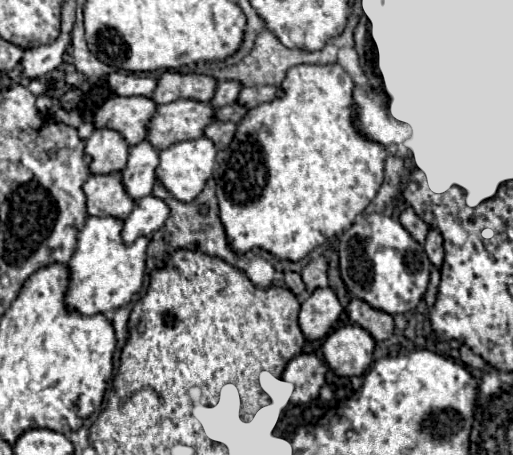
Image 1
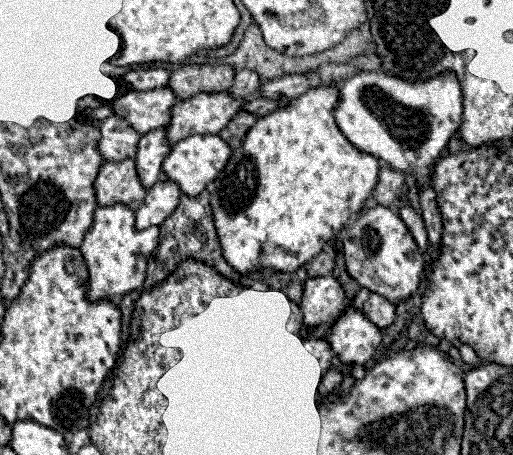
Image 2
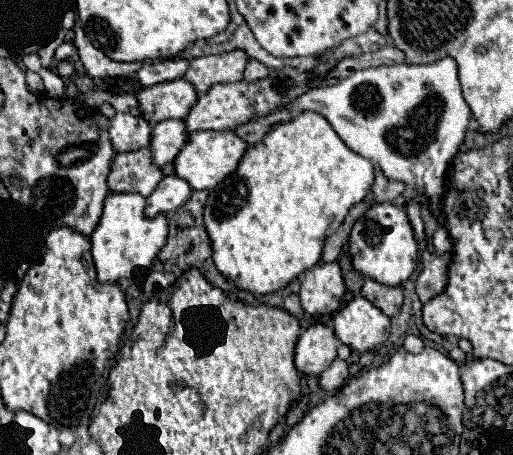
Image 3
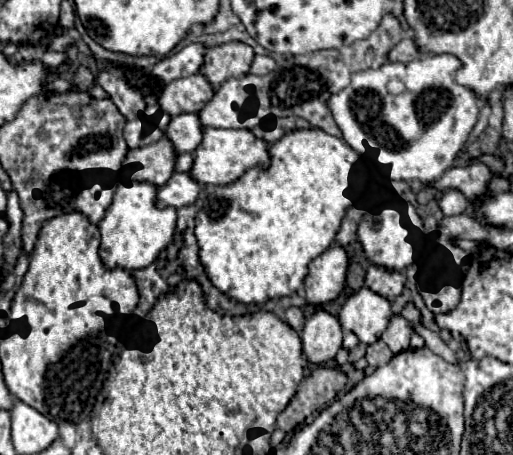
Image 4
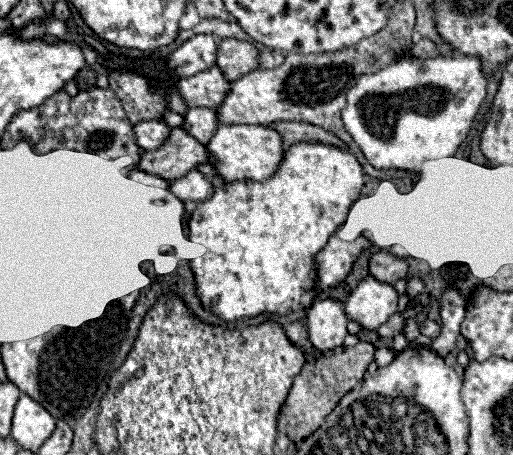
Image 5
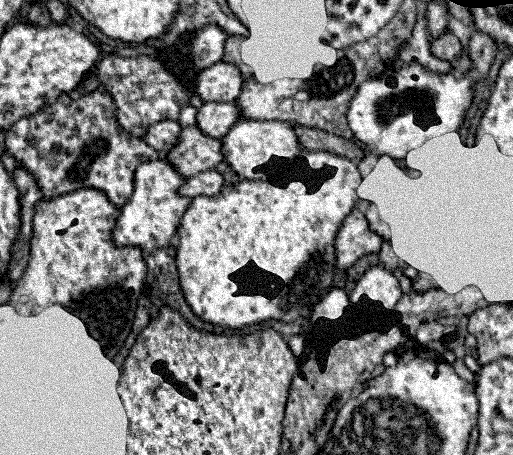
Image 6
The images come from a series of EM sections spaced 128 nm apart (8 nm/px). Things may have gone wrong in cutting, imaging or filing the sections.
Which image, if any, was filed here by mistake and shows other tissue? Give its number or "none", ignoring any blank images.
none

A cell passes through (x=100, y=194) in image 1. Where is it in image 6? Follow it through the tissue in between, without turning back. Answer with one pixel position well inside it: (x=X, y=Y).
(x=194, y=153)

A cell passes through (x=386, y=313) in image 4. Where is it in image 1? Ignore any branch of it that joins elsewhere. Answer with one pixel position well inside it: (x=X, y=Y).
(x=349, y=351)

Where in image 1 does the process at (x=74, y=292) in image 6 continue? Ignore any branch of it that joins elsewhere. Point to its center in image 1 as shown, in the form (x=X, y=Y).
(x=50, y=367)

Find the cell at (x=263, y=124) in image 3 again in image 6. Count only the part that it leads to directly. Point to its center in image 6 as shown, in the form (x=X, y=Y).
(x=311, y=139)

